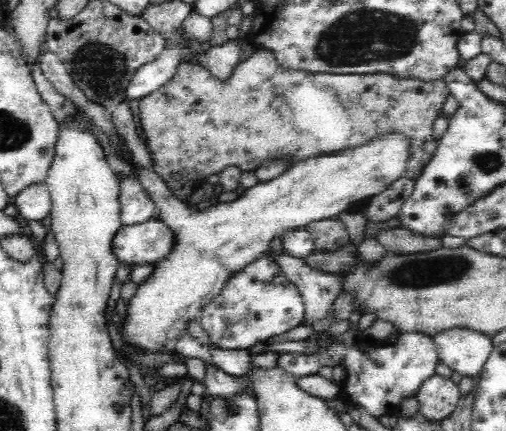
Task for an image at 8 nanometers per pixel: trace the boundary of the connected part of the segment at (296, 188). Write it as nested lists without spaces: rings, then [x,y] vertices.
[[[46,45],[42,48],[40,68],[44,78],[59,94],[65,95],[86,112],[97,128],[116,144],[119,156],[130,165],[133,176],[155,203],[158,219],[173,231],[171,252],[151,264],[151,276],[138,284],[135,295],[126,302],[127,315],[119,332],[127,348],[153,354],[161,353],[162,349],[175,352],[177,340],[189,336],[186,332],[188,323],[201,323],[205,305],[211,304],[223,292],[225,284],[237,271],[266,255],[274,238],[315,221],[336,218],[341,212],[349,211],[357,200],[383,192],[386,186],[405,174],[409,139],[401,132],[389,132],[340,153],[295,162],[277,178],[268,182],[259,181],[245,188],[234,200],[213,201],[210,207],[199,210],[171,195],[169,187],[155,171],[143,168],[132,160],[130,149],[116,132],[112,113],[89,101],[75,86],[65,65],[53,52],[45,49]]]

